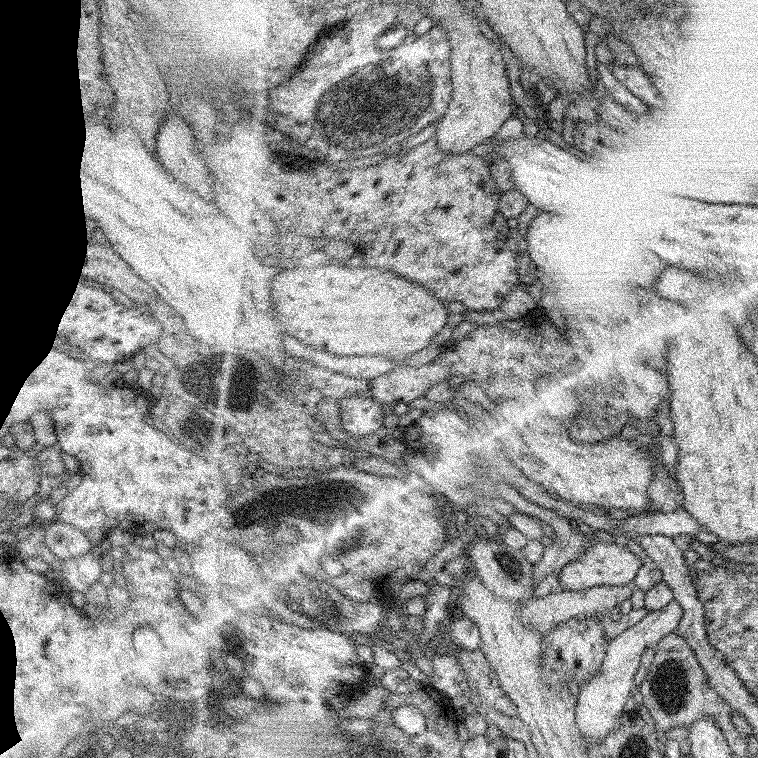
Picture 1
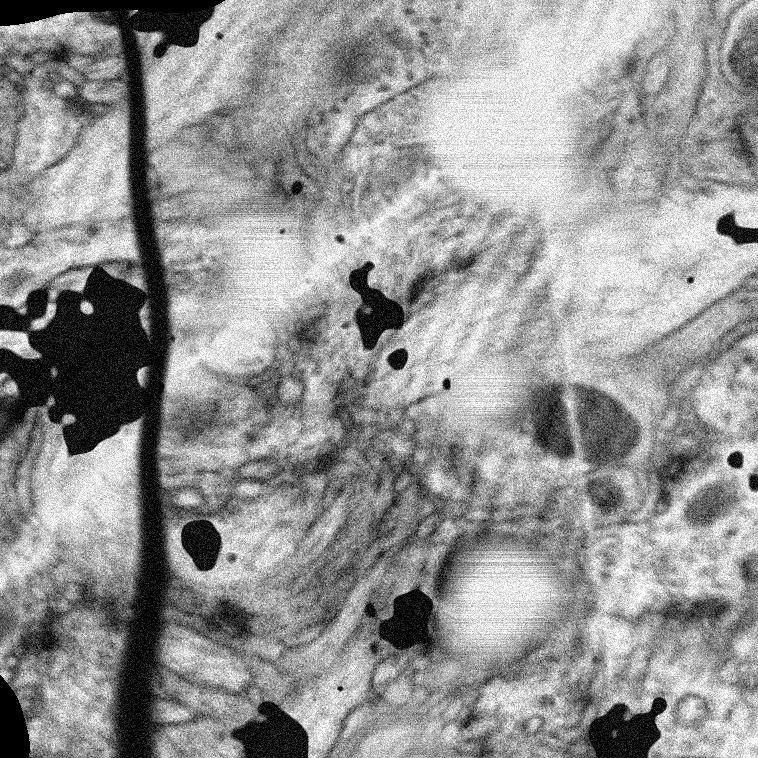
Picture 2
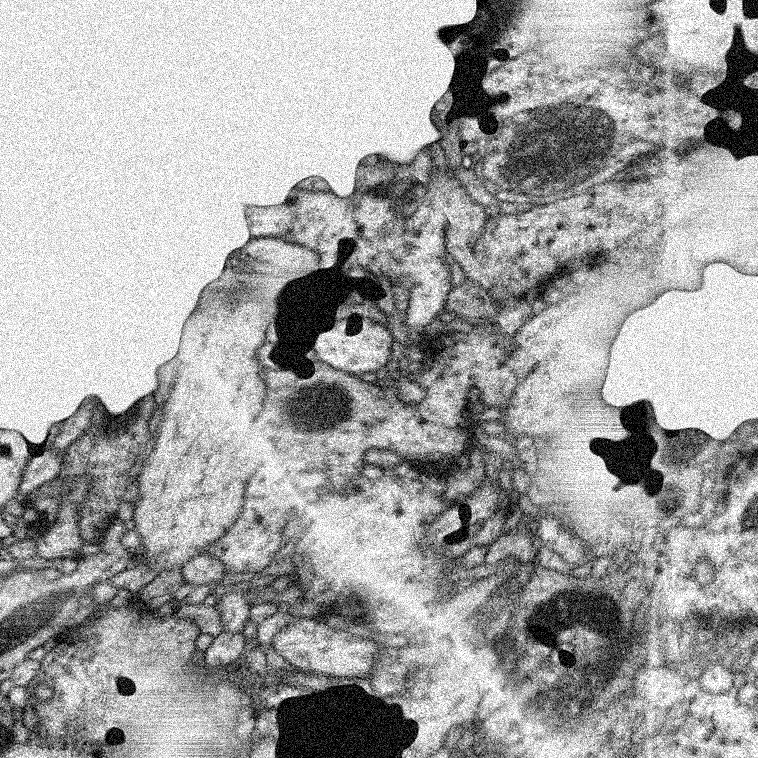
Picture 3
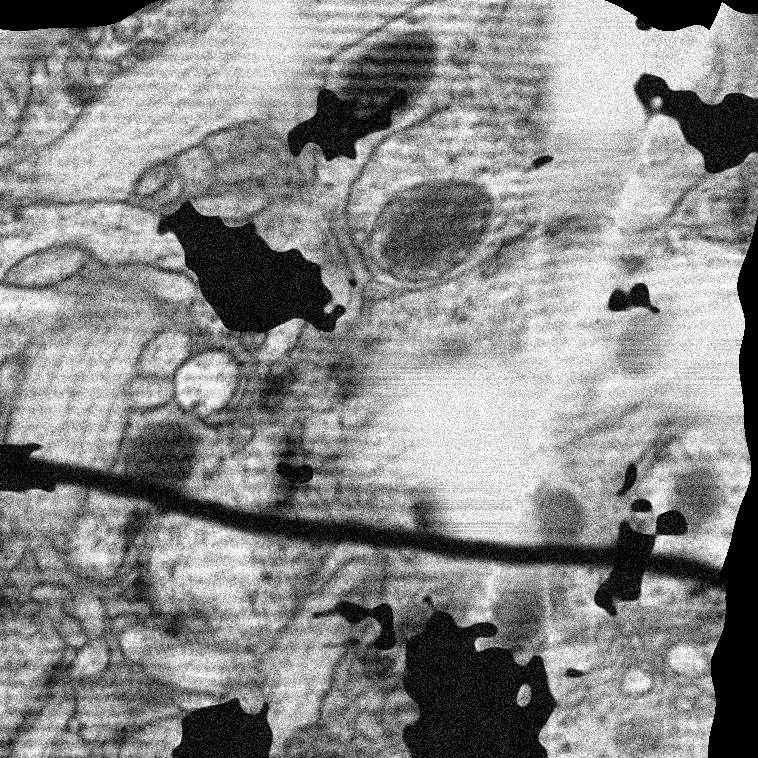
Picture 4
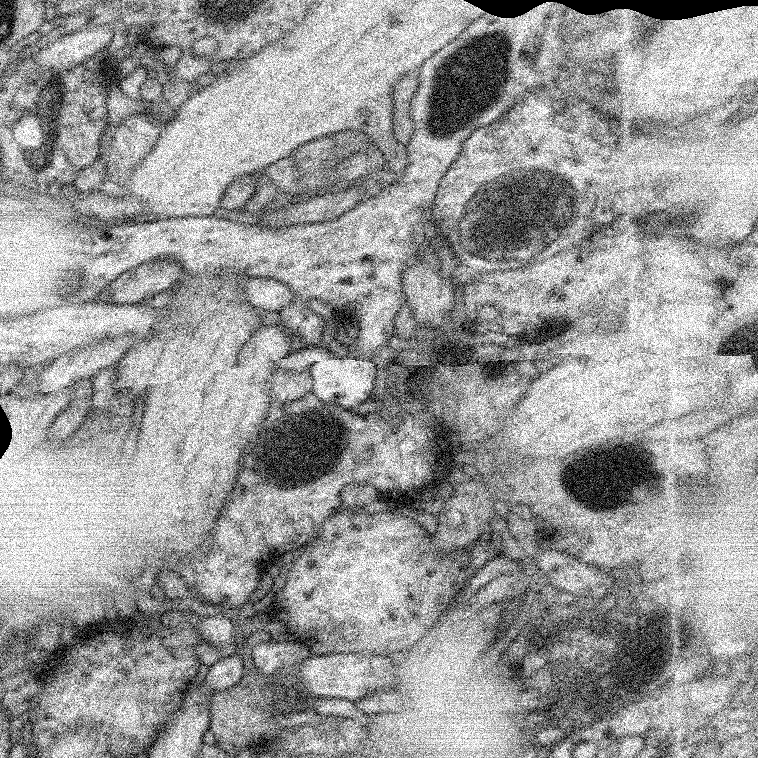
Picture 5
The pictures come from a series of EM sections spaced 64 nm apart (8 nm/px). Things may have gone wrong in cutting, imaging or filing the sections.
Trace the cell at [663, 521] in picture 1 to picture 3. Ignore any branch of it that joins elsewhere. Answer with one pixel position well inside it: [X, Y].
[199, 569]

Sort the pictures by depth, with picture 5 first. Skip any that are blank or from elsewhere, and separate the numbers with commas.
5, 4, 3, 2, 1

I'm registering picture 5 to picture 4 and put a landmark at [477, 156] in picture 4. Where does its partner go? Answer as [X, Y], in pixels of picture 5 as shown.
[556, 145]

